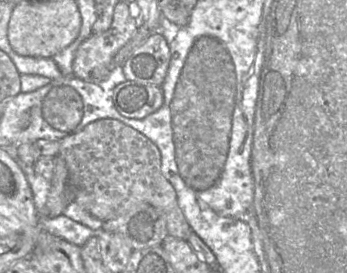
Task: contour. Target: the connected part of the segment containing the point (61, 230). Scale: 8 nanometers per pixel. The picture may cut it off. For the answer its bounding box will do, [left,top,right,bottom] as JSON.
[41,215,98,247]

